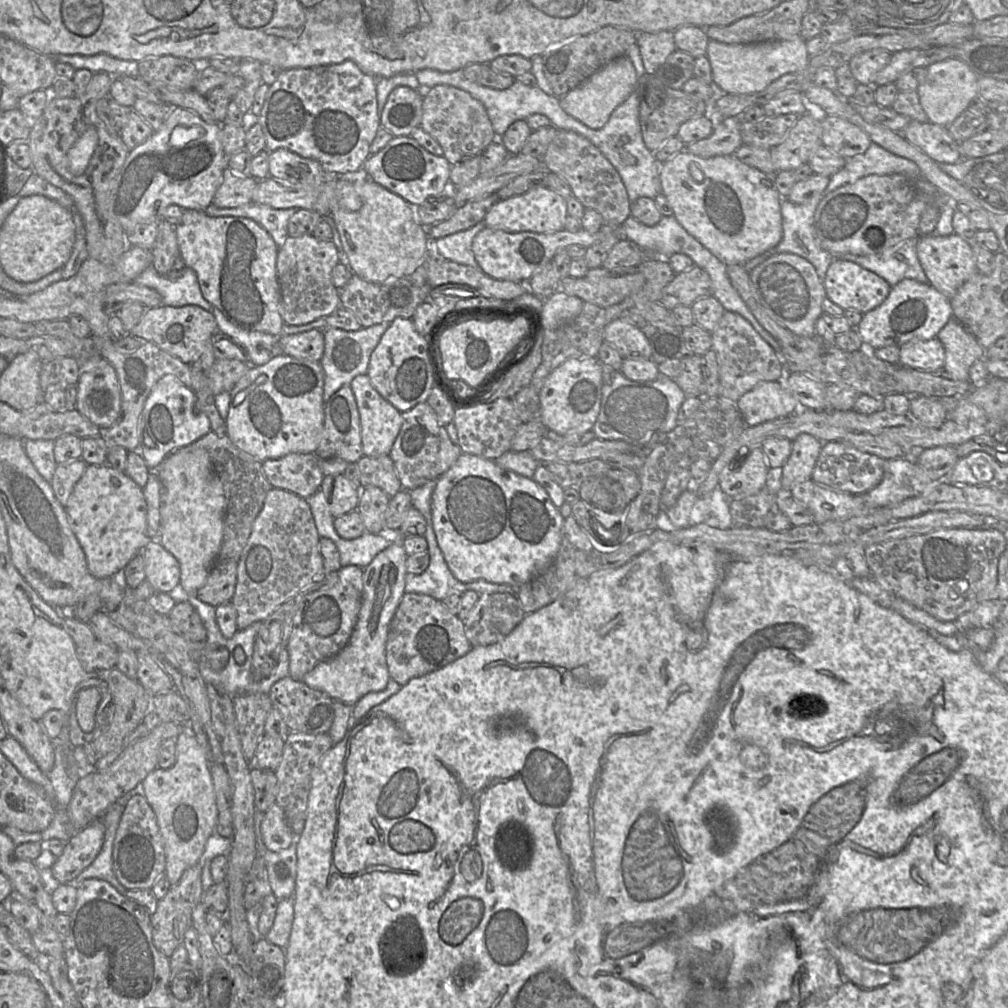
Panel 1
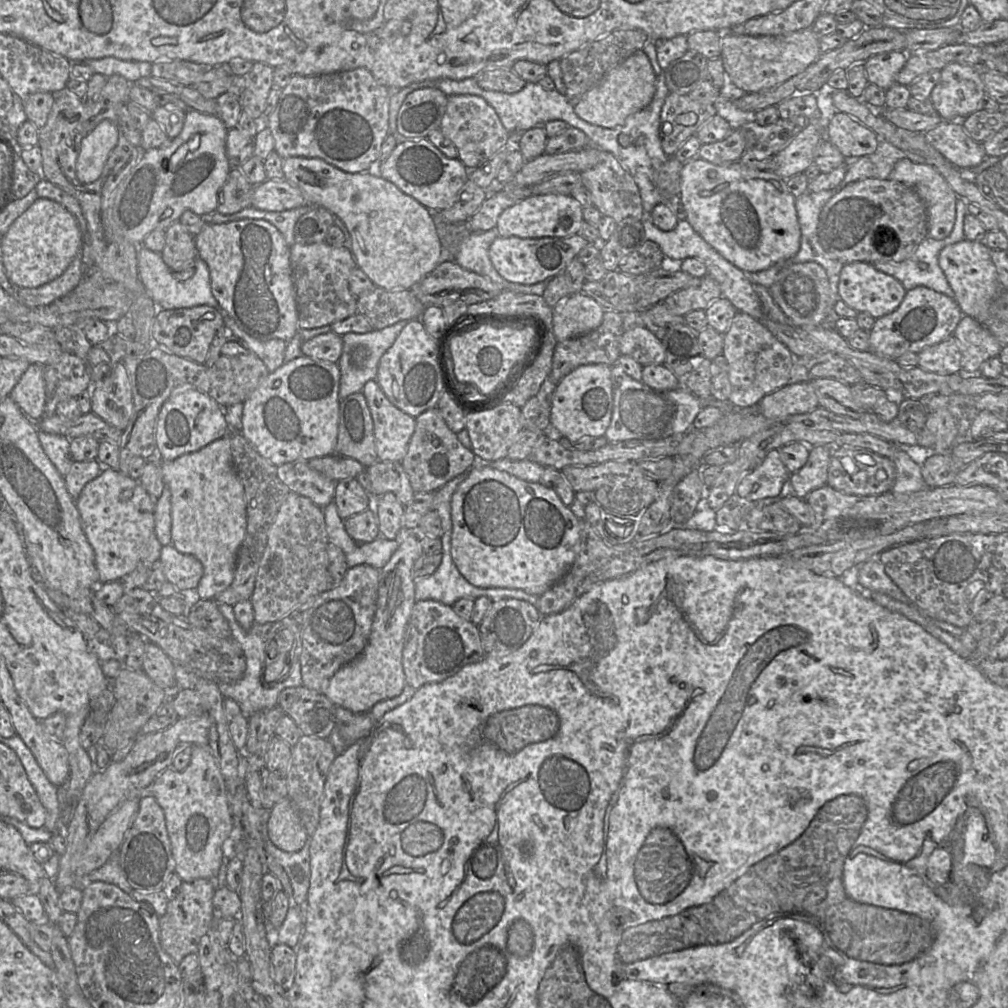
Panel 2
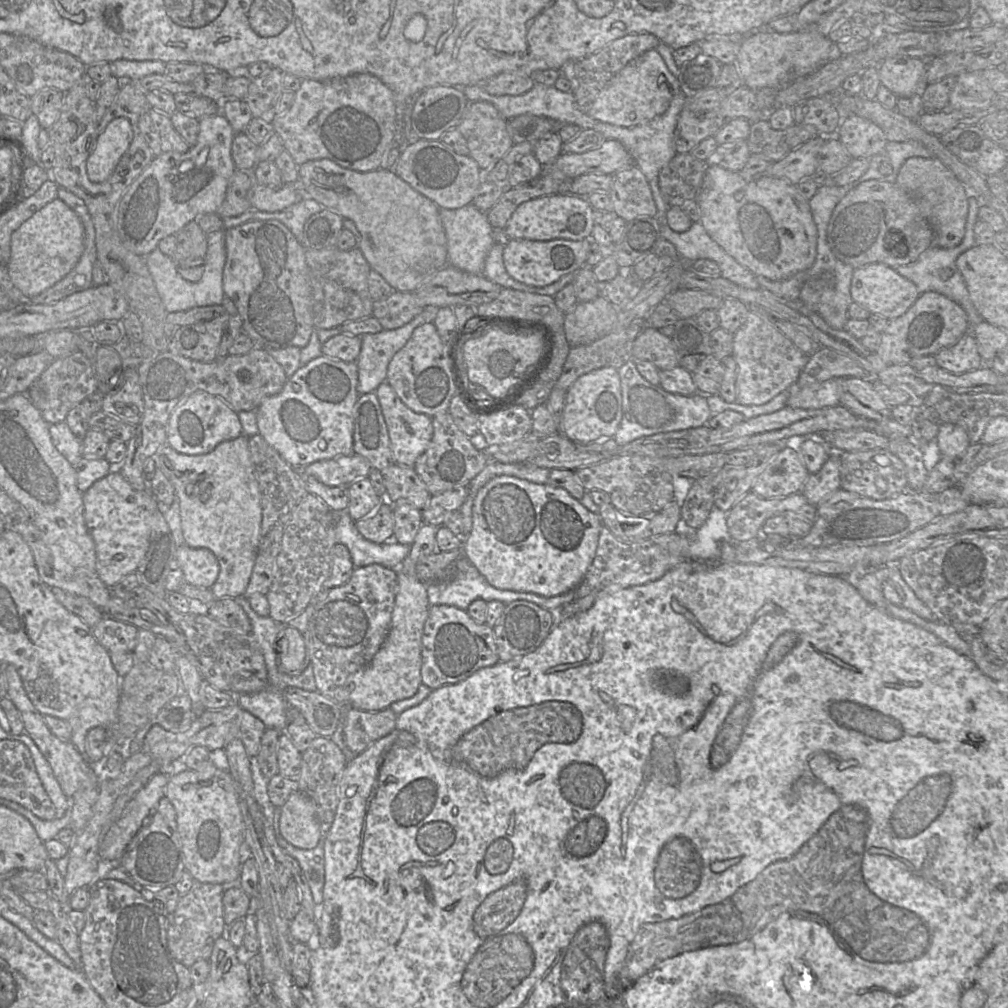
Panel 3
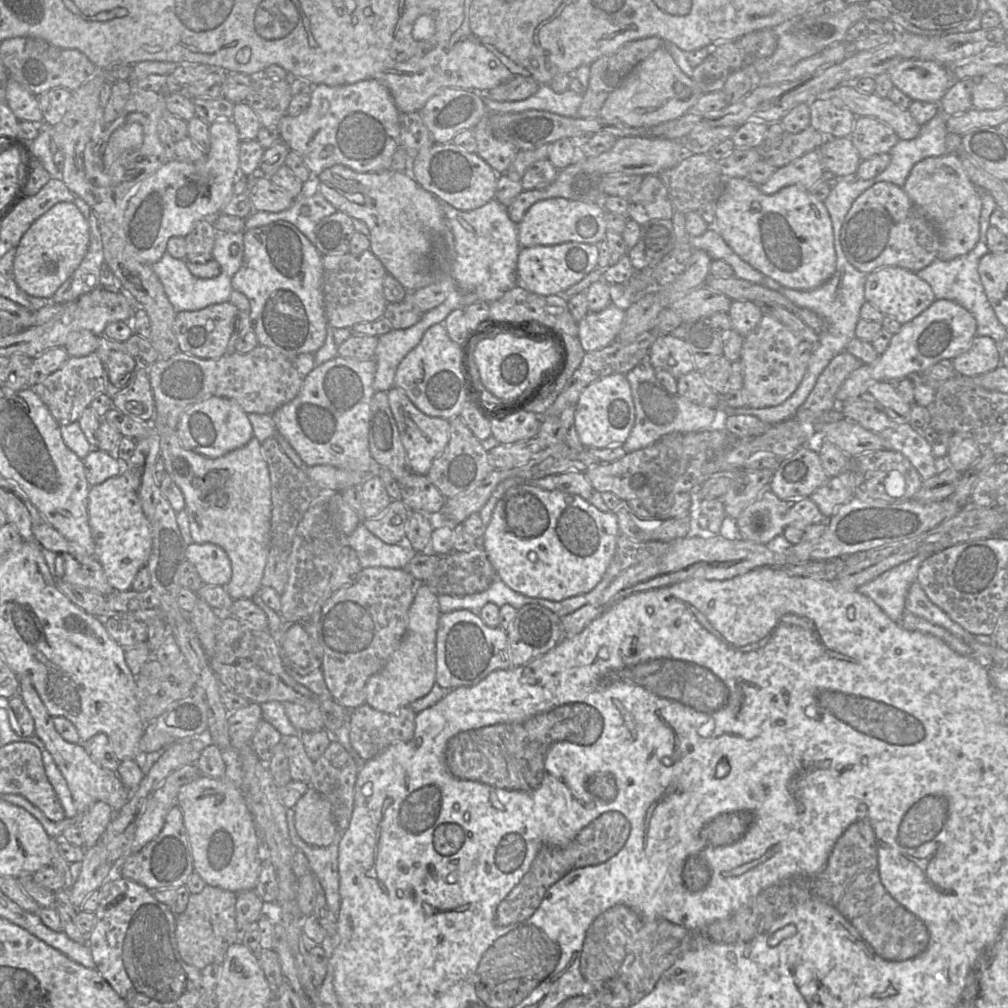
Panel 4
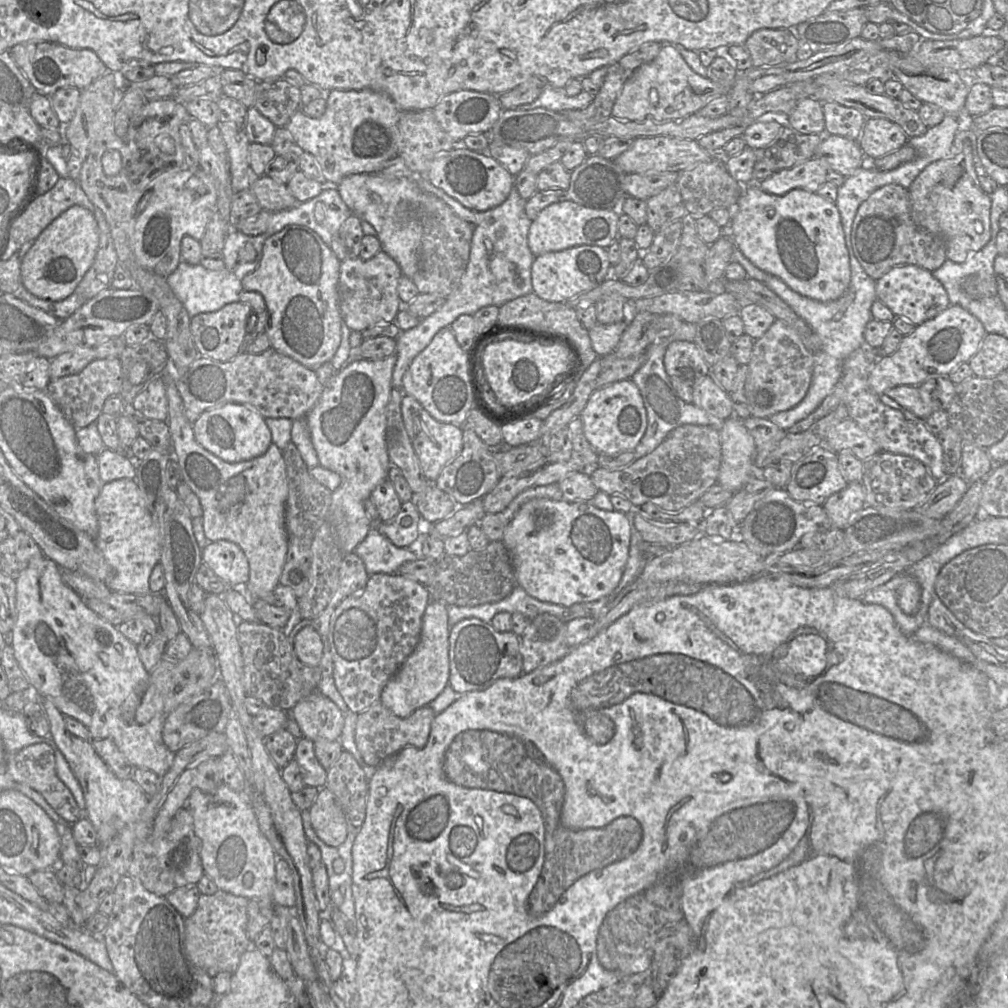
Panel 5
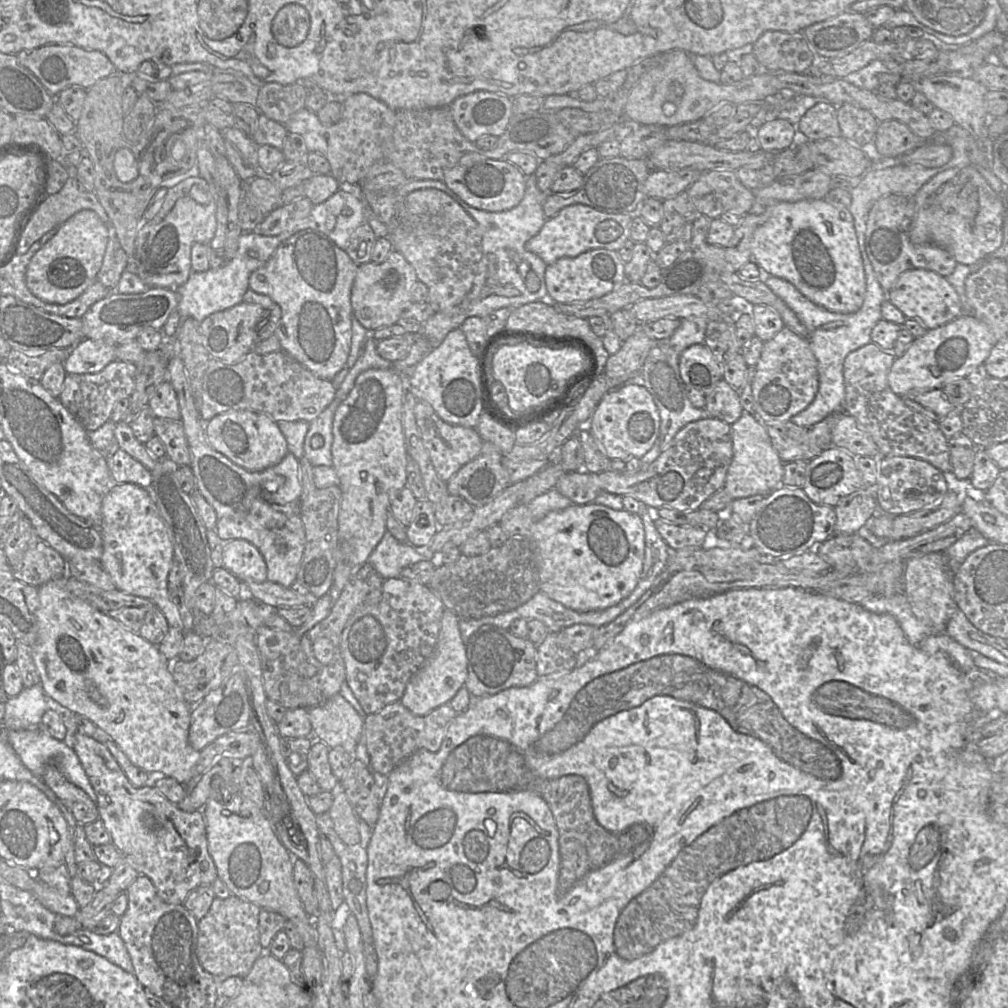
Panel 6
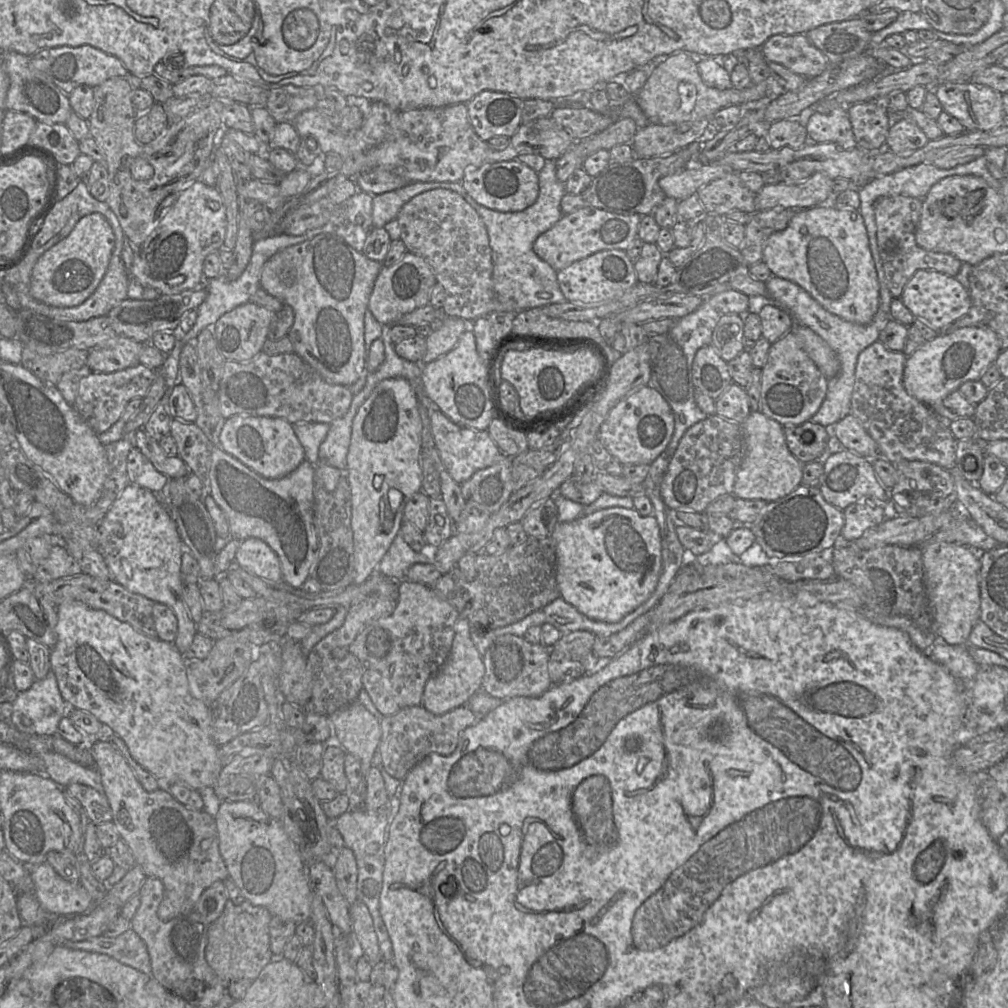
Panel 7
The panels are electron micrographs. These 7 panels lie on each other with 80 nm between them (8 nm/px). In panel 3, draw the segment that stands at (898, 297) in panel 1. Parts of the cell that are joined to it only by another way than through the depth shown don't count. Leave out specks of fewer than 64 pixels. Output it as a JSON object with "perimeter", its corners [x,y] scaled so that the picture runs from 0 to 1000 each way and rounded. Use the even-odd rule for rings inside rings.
{"perimeter":[[[919,289],[913,292],[907,302],[894,313],[883,317],[875,328],[874,340],[868,350],[882,362],[896,361],[908,354],[927,353],[933,347],[947,342],[963,326],[957,308],[947,299],[930,290]]]}

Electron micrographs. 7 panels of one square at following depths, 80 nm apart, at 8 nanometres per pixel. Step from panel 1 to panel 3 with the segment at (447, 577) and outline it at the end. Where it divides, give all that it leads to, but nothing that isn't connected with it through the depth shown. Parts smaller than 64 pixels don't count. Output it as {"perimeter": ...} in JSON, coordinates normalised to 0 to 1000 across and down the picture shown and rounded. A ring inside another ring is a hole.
{"perimeter":[[[467,563],[461,569],[453,570],[450,574],[443,577],[429,576],[423,578],[425,595],[428,600],[443,600],[454,604],[462,605],[471,595],[495,596],[501,599],[509,596],[521,595],[537,601],[545,606],[552,606],[559,600],[566,598],[571,594],[570,588],[566,585],[561,589],[550,592],[539,592],[526,587],[513,587],[507,585],[494,584],[486,580],[483,575],[472,565]]]}

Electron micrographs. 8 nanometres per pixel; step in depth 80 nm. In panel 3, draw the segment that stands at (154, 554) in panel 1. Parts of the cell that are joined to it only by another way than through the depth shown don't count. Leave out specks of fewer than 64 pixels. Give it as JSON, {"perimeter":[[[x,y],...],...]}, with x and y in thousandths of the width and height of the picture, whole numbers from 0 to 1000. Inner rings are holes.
{"perimeter":[[[176,542],[175,555],[186,579],[208,584],[216,573],[216,556],[205,544]]]}

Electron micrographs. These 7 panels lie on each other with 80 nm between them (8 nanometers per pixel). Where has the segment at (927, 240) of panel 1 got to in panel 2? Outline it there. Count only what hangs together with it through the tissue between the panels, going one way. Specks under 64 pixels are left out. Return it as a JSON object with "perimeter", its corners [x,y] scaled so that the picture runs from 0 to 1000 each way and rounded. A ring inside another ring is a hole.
{"perimeter":[[[956,236],[934,248],[932,264],[946,289],[945,298],[951,303],[955,312],[967,315],[972,320],[979,318],[983,314],[984,301],[995,288],[981,246],[973,240]]]}

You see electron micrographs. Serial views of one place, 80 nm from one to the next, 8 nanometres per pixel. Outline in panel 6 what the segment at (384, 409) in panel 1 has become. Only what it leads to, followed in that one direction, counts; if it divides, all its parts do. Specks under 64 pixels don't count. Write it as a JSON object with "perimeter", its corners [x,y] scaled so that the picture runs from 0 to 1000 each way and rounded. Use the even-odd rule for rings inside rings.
{"perimeter":[[[408,392],[409,406],[418,436],[436,473],[443,477],[458,462],[471,455],[477,448],[479,436],[472,426],[445,421],[439,418],[425,400]]]}

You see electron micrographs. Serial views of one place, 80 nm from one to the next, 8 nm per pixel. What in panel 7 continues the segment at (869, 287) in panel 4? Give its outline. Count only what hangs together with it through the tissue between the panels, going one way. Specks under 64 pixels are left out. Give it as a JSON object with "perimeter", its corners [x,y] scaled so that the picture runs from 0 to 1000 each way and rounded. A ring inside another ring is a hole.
{"perimeter":[[[911,268],[898,283],[893,298],[910,316],[918,318],[930,328],[958,313],[963,305],[960,287],[947,275],[928,268]]]}

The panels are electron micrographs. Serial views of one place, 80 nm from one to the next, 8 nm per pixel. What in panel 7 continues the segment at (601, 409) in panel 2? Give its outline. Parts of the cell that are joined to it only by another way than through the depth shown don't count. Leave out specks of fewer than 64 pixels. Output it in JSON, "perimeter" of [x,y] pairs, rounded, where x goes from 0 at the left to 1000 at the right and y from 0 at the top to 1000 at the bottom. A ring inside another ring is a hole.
{"perimeter":[[[639,383],[614,397],[597,420],[593,437],[616,460],[645,461],[662,444],[670,425],[666,404],[650,386]]]}

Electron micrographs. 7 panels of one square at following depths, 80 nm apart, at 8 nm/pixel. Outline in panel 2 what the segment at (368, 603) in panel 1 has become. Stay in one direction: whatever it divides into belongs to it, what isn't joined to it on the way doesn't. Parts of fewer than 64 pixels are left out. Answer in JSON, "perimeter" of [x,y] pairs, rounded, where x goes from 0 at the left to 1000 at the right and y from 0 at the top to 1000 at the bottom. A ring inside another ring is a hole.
{"perimeter":[[[406,532],[391,548],[385,559],[377,564],[377,576],[368,627],[360,647],[337,663],[327,674],[320,688],[333,700],[350,707],[361,707],[384,692],[397,689],[403,673],[399,660],[401,633],[409,604],[413,598],[410,562],[420,551],[418,535]]]}

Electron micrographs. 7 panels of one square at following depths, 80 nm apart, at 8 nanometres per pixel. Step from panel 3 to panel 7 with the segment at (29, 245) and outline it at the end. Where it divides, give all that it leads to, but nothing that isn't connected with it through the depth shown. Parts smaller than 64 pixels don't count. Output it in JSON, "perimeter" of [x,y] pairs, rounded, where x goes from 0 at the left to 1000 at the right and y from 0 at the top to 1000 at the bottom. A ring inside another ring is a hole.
{"perimeter":[[[99,211],[82,214],[63,237],[44,250],[36,259],[30,279],[30,292],[37,299],[54,305],[73,305],[88,296],[108,265],[114,232]]]}

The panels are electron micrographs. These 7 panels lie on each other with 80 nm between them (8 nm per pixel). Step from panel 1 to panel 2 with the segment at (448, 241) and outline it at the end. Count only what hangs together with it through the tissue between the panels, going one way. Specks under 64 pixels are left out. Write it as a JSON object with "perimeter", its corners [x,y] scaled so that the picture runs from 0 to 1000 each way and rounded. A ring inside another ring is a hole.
{"perimeter":[[[490,227],[462,232],[456,237],[447,256],[457,265],[487,277],[498,284],[500,288],[538,294],[542,280],[529,283],[508,281],[500,277],[490,266],[485,256],[485,245],[494,234]]]}

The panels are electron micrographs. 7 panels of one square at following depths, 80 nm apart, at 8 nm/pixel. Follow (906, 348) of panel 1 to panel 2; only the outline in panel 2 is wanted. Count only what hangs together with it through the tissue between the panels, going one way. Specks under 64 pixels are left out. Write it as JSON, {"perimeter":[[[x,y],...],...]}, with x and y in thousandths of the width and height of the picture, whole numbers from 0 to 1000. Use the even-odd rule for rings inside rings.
{"perimeter":[[[943,333],[931,341],[921,343],[911,350],[911,364],[917,368],[941,372],[953,368],[951,338]]]}

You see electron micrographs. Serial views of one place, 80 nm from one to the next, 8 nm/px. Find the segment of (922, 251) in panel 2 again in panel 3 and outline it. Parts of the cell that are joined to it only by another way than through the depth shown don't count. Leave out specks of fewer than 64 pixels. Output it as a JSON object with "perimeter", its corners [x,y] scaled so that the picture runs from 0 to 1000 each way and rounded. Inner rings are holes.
{"perimeter":[[[964,194],[962,196],[957,234],[950,244],[943,247],[937,247],[926,243],[920,248],[918,248],[907,261],[891,265],[885,265],[893,273],[905,279],[914,291],[919,289],[930,290],[939,294],[940,296],[950,301],[959,311],[960,318],[963,325],[970,322],[976,317],[972,313],[962,297],[961,290],[955,274],[949,267],[948,258],[953,251],[968,243],[968,239],[966,236],[966,224],[971,217],[970,209],[972,206],[972,201],[973,199],[969,195]]]}

